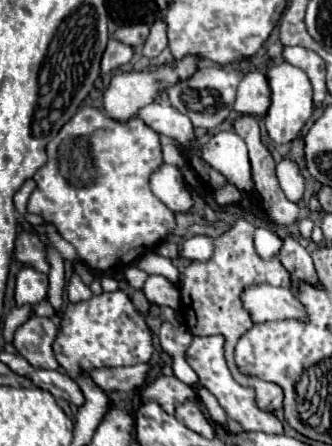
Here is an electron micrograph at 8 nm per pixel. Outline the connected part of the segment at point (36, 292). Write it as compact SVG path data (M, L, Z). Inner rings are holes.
M22 268L16 276L16 306L22 304L38 304L48 294L48 276L36 272L34 268Z

